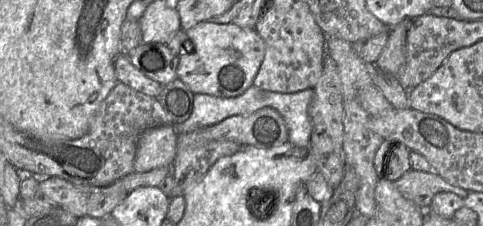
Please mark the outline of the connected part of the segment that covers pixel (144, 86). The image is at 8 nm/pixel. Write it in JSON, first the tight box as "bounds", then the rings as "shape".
{"bounds":[115,54,162,98],"shape":[[[119,54],[115,60],[115,73],[119,83],[123,83],[143,94],[157,98],[162,85],[145,76],[131,62],[129,55]]]}

